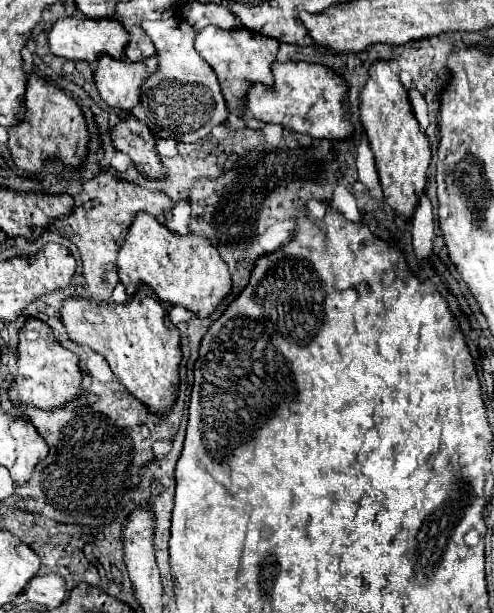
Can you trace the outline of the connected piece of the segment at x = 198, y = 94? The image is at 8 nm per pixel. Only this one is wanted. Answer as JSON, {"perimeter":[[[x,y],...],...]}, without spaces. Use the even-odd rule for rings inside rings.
{"perimeter":[[[181,18],[155,22],[143,20],[139,26],[155,44],[159,68],[153,76],[143,80],[139,106],[129,110],[129,114],[147,124],[159,138],[171,138],[175,142],[197,142],[207,138],[213,126],[227,120],[227,108],[213,68],[209,68],[209,64],[193,48],[193,28]]]}

